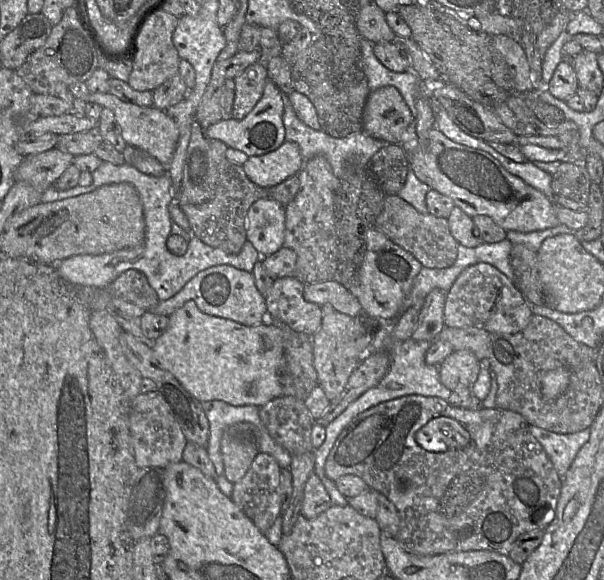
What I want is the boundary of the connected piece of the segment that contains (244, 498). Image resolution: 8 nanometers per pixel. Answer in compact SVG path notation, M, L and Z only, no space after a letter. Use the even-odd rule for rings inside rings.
M258 453L245 475L233 483L232 501L264 533L282 515L280 495L281 467L275 458L266 453Z

